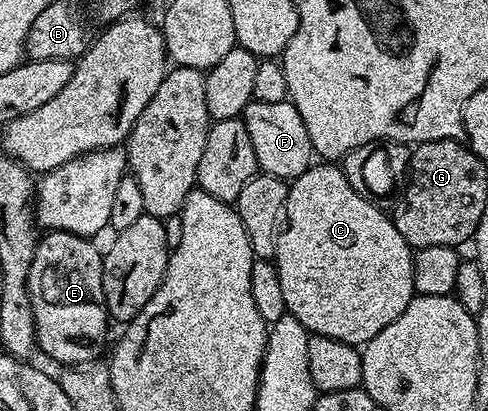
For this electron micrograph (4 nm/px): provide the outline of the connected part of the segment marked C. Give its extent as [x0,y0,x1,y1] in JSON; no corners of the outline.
[273,161,416,345]

